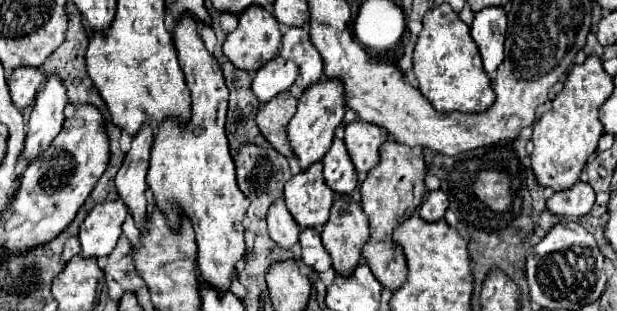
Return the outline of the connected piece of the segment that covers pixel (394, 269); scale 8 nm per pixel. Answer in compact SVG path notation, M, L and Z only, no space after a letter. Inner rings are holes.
M385 142L379 148L379 156L381 156L379 164L369 170L365 182L359 186L361 206L363 212L369 216L369 228L371 228L371 238L363 248L363 258L383 286L387 286L389 290L397 290L407 278L407 264L403 250L391 240L391 234L405 220L405 214L413 206L415 184L425 180L427 168L423 162L421 148L409 148L397 142Z

